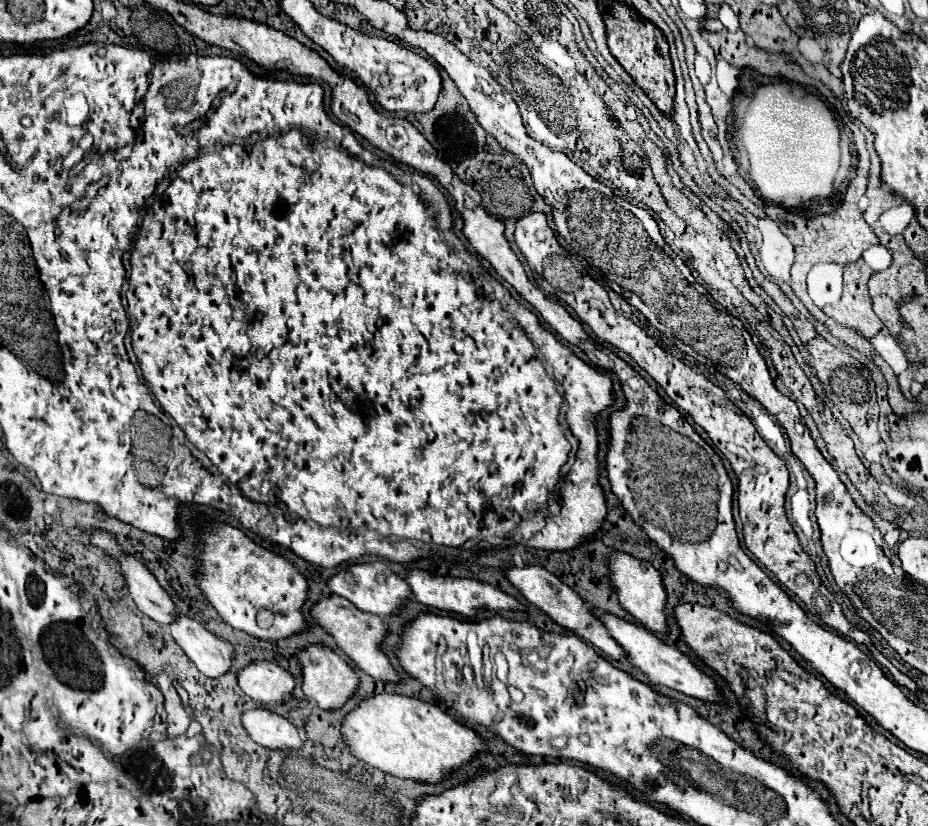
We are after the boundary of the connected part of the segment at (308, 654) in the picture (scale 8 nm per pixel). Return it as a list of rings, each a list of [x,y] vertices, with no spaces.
[[[310,645],[298,651],[298,659],[302,663],[302,691],[308,699],[312,699],[324,711],[340,709],[360,687],[360,677],[356,669],[352,669],[342,657],[338,657],[332,649],[324,645]]]

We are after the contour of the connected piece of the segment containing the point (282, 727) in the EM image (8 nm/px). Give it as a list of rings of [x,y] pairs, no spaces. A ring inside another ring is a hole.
[[[252,709],[242,715],[244,729],[248,735],[266,749],[276,751],[298,751],[304,747],[300,731],[284,717],[268,709]]]

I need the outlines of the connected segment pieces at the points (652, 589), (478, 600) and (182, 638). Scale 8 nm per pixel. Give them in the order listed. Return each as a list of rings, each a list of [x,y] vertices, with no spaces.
[[[616,553],[616,555],[612,555],[612,583],[616,587],[622,607],[630,615],[634,615],[652,633],[662,633],[662,635],[668,633],[668,615],[664,611],[666,589],[664,589],[662,575],[658,569],[654,569],[648,561],[640,561],[632,555]]]
[[[410,569],[406,573],[406,581],[414,591],[414,597],[428,605],[428,607],[436,607],[440,611],[448,611],[448,613],[458,613],[464,617],[474,617],[478,609],[490,609],[490,611],[526,611],[526,607],[522,603],[518,603],[514,597],[502,593],[498,587],[492,587],[488,583],[476,581],[476,579],[450,579],[450,577],[430,577],[430,573],[420,571],[420,569]]]
[[[178,615],[178,619],[168,627],[170,635],[184,649],[184,653],[196,663],[198,671],[206,677],[222,677],[230,671],[234,659],[234,647],[212,635],[202,623]]]

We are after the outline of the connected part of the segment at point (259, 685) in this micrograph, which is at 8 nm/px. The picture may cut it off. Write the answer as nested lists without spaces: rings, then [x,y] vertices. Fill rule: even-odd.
[[[252,661],[238,675],[240,689],[256,703],[264,707],[280,705],[294,691],[294,677],[270,661]]]

